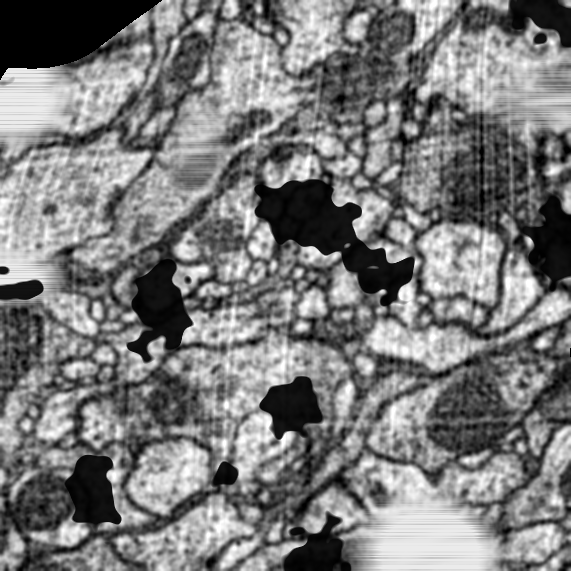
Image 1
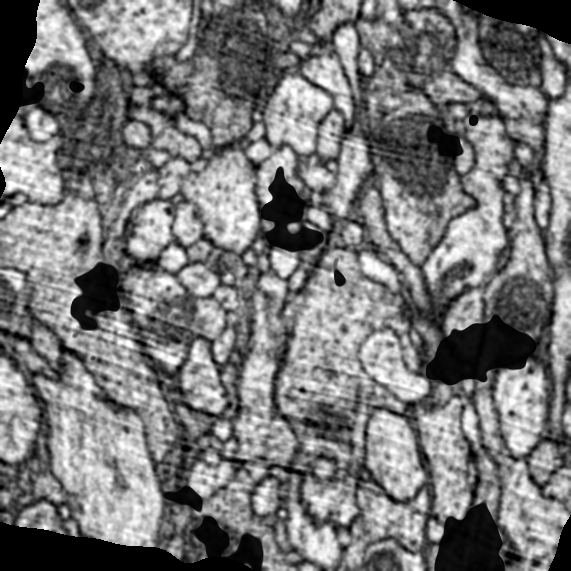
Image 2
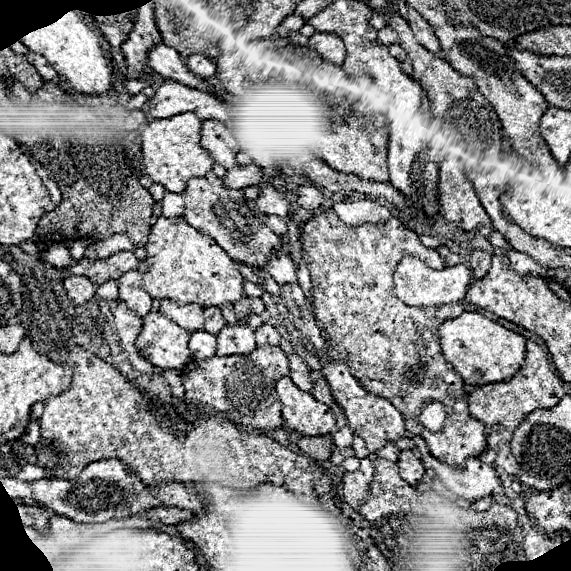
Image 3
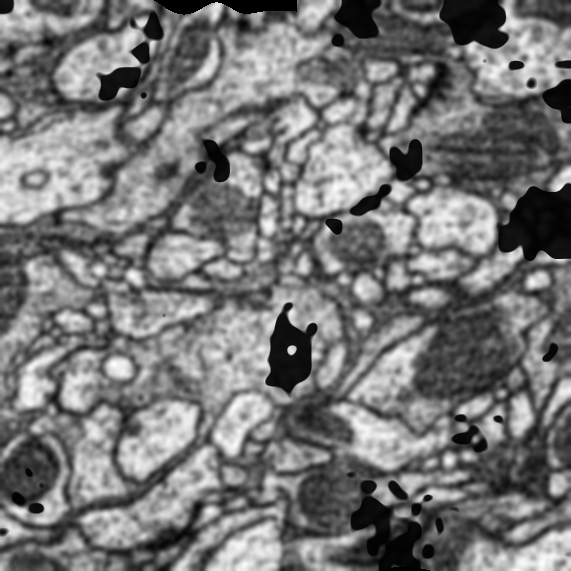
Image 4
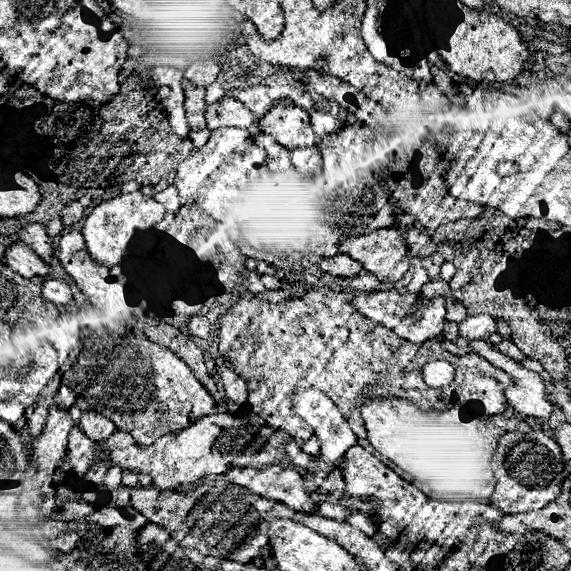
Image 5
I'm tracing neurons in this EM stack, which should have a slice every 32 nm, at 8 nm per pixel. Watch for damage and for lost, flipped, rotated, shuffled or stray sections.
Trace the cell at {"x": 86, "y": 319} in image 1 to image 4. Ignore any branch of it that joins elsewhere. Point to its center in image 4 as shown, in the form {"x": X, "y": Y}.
{"x": 70, "y": 259}

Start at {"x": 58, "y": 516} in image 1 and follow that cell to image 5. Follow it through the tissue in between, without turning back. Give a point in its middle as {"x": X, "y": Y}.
{"x": 527, "y": 471}

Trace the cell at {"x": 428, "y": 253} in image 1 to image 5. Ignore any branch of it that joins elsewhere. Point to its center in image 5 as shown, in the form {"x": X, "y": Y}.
{"x": 123, "y": 225}

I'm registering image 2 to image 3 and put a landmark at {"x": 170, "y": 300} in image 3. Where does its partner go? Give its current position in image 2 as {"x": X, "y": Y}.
{"x": 188, "y": 207}

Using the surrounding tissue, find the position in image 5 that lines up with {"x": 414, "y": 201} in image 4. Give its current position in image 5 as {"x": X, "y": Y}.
{"x": 155, "y": 207}

